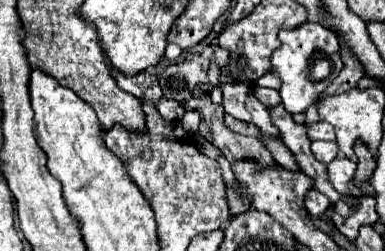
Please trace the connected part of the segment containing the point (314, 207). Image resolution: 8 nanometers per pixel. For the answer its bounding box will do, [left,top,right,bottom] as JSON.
[305,189,329,217]

